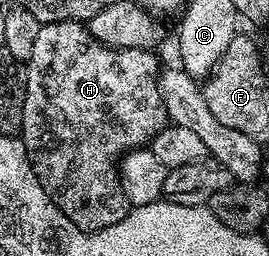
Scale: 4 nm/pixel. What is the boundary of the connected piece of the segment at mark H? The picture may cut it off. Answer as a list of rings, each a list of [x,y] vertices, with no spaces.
[[[70,19],[60,23],[45,23],[40,26],[37,33],[37,41],[33,48],[33,57],[25,60],[25,70],[27,73],[27,88],[25,89],[25,117],[23,118],[23,129],[21,132],[21,142],[25,152],[25,157],[31,163],[33,173],[37,173],[37,181],[45,193],[73,221],[82,231],[100,231],[109,225],[117,225],[127,216],[129,204],[125,197],[123,183],[119,179],[119,169],[124,155],[130,151],[137,151],[146,148],[151,139],[157,133],[161,133],[164,127],[168,126],[167,110],[163,108],[163,98],[159,92],[157,76],[160,74],[159,59],[154,50],[143,50],[141,48],[113,48],[107,47],[91,35],[88,28],[82,22]]]

